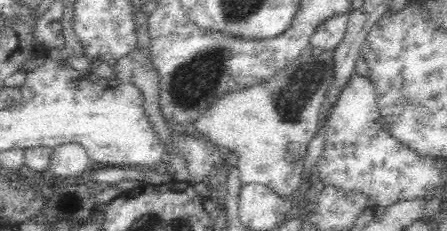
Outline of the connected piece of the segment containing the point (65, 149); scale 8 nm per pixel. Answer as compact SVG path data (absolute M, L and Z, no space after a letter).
M60 143L53 148L47 174L59 178L81 176L90 165L90 157L80 143Z

